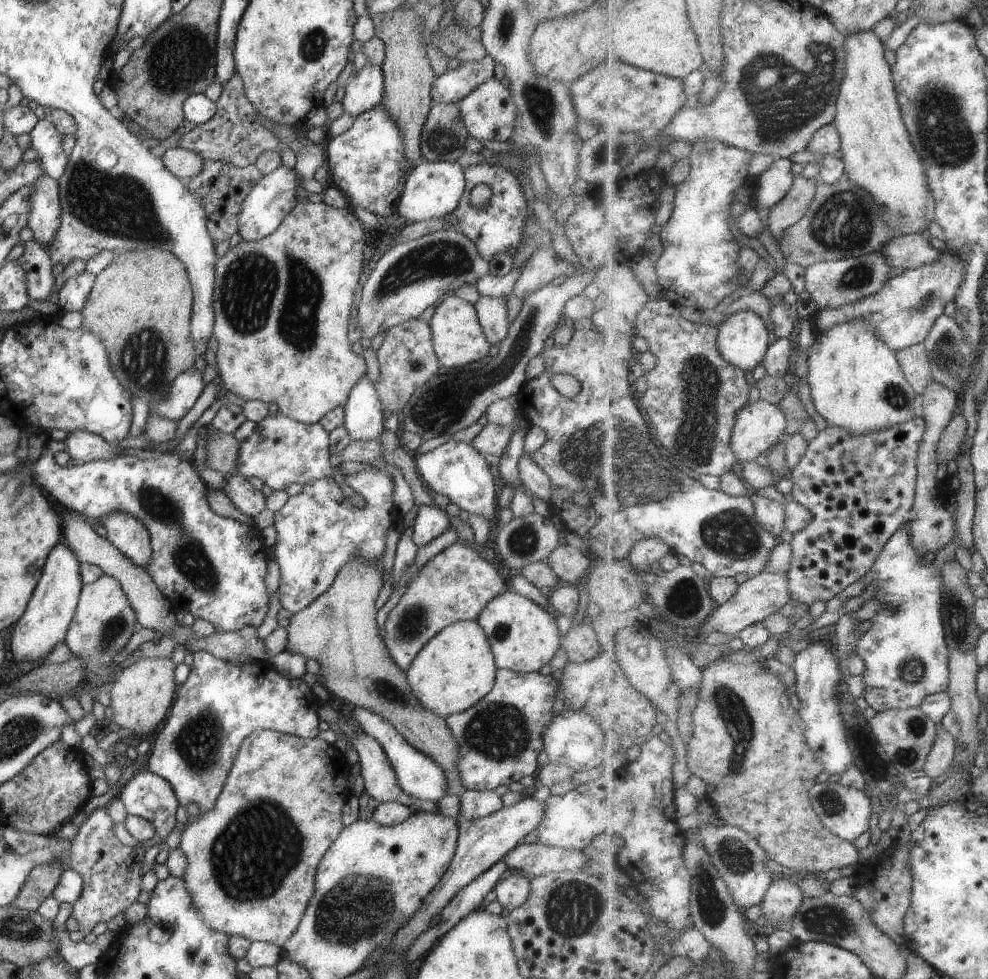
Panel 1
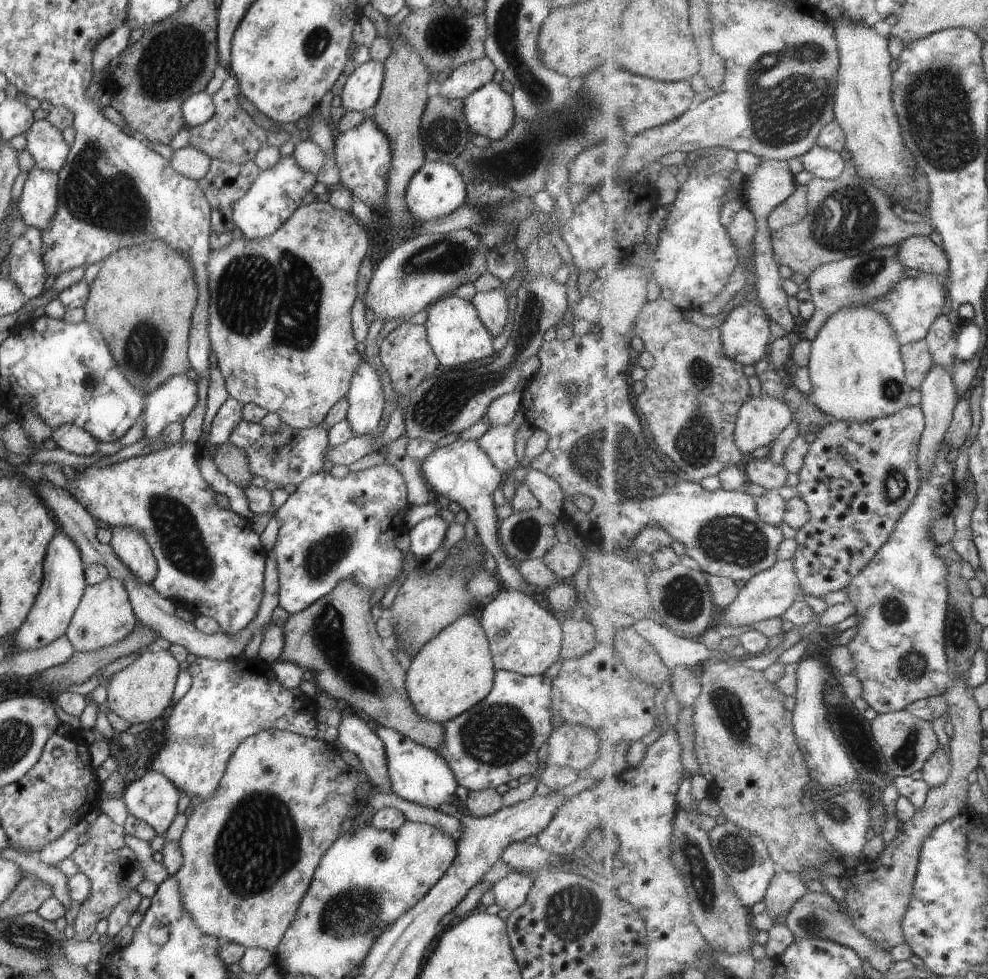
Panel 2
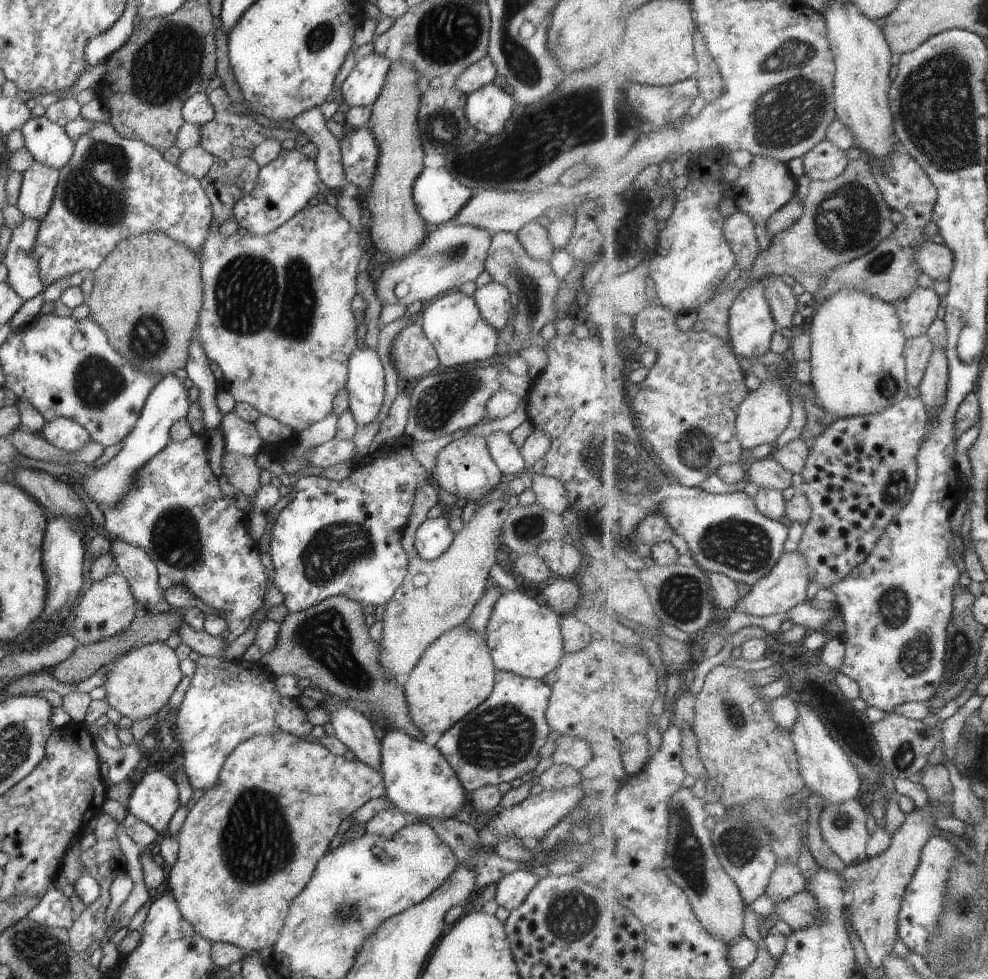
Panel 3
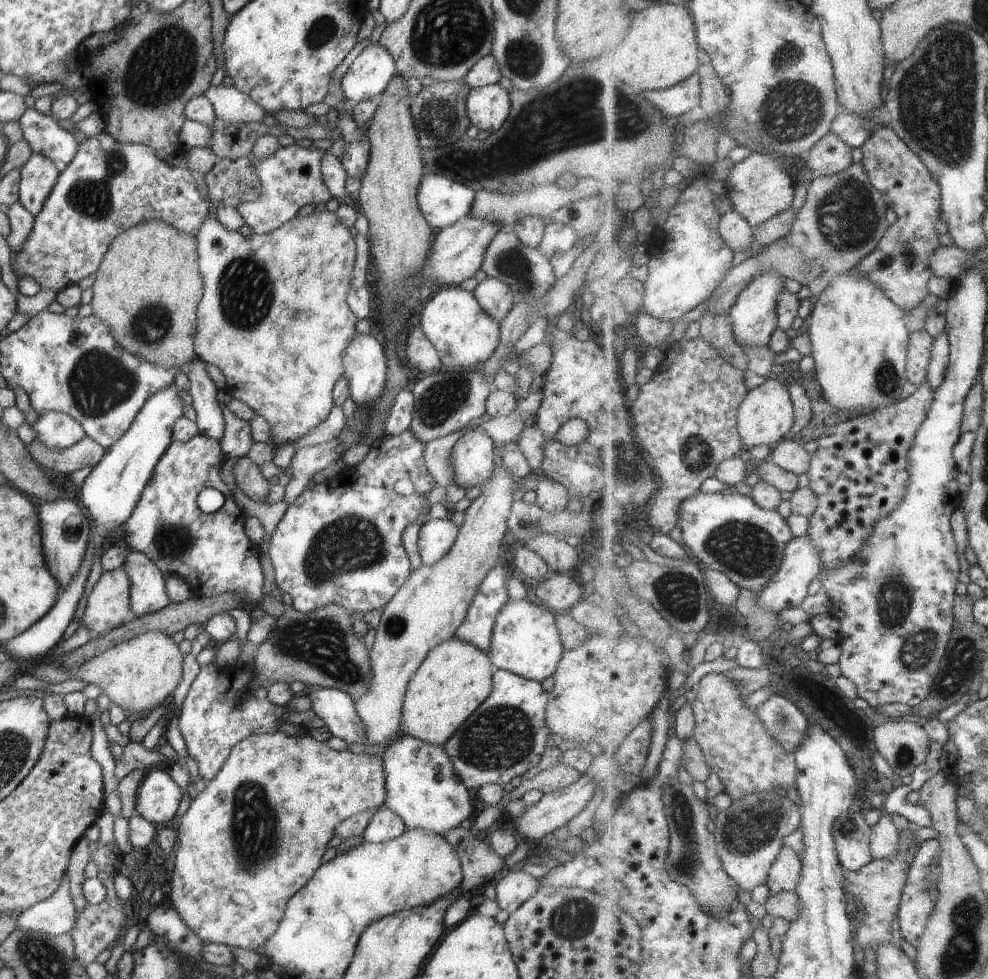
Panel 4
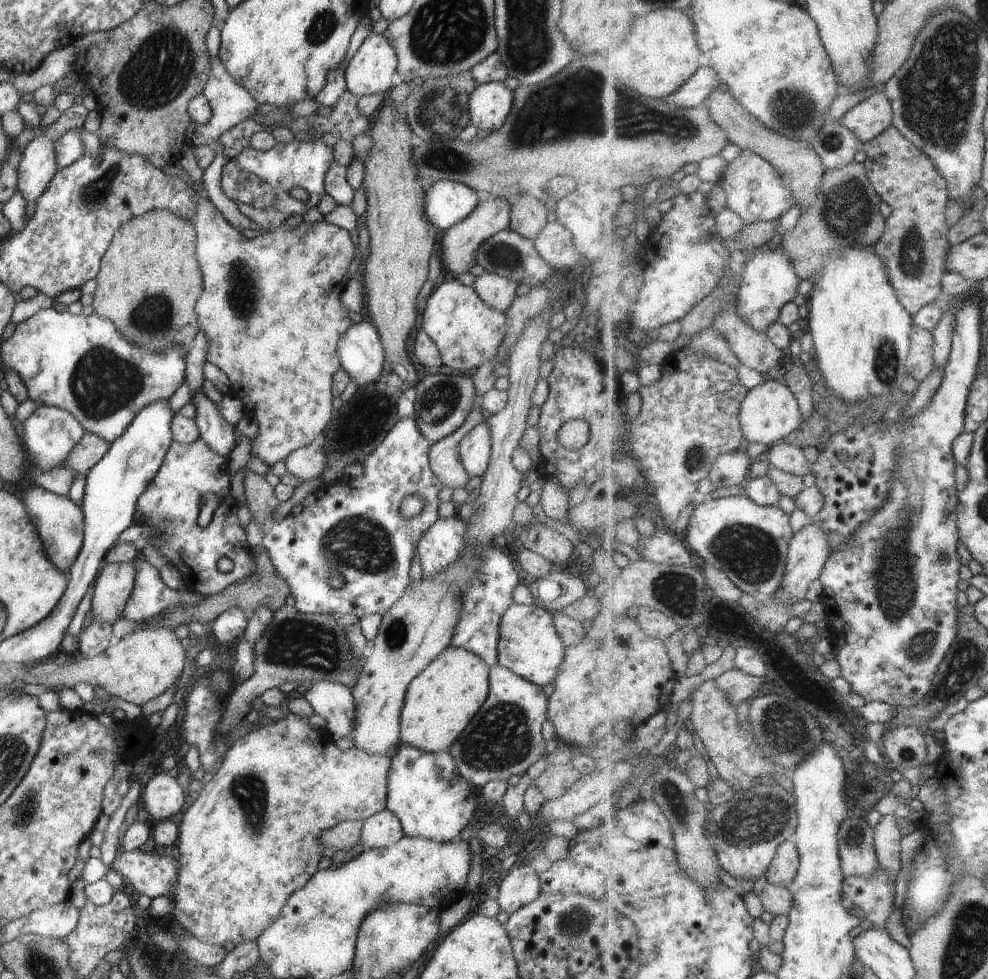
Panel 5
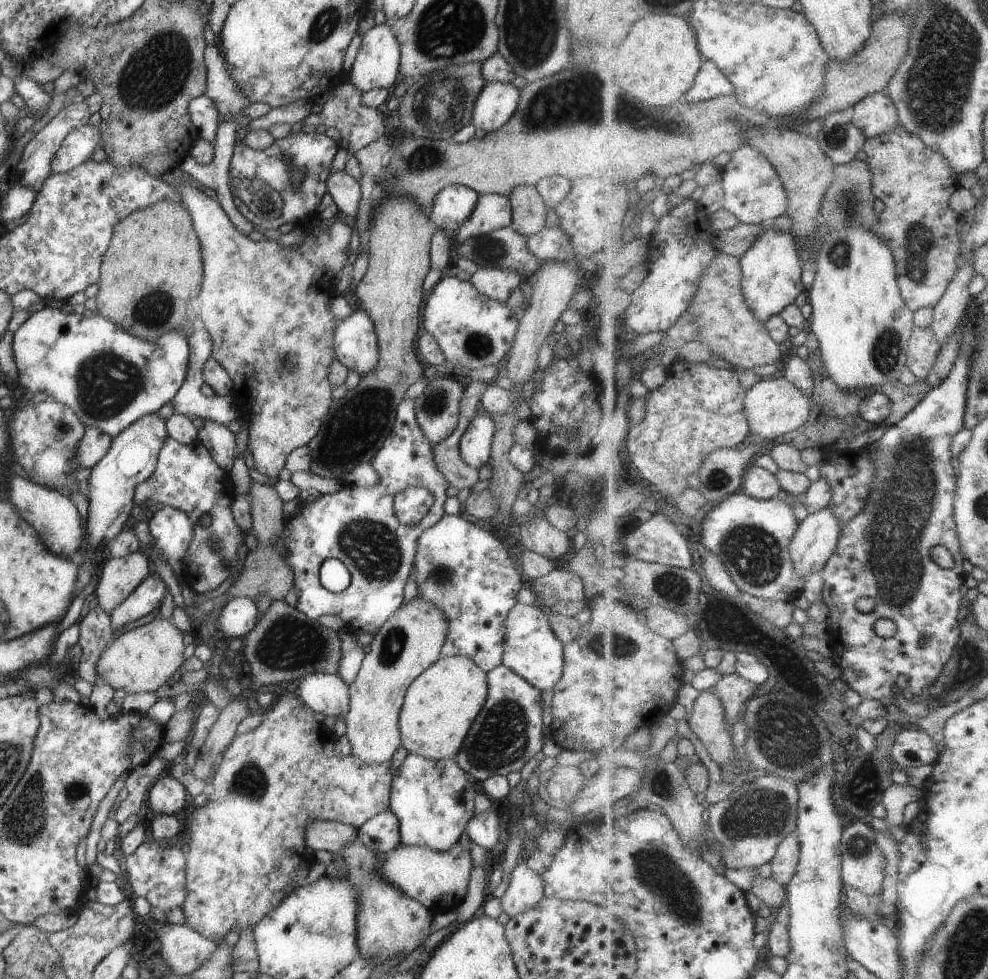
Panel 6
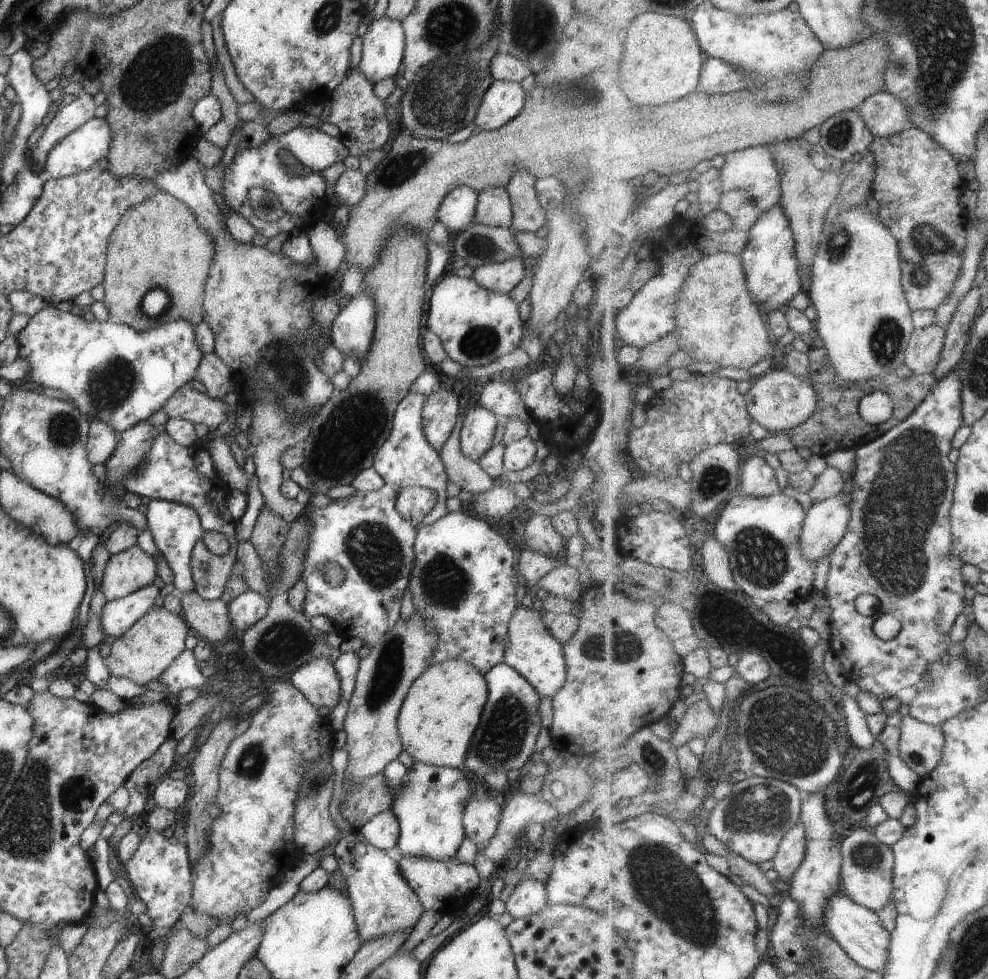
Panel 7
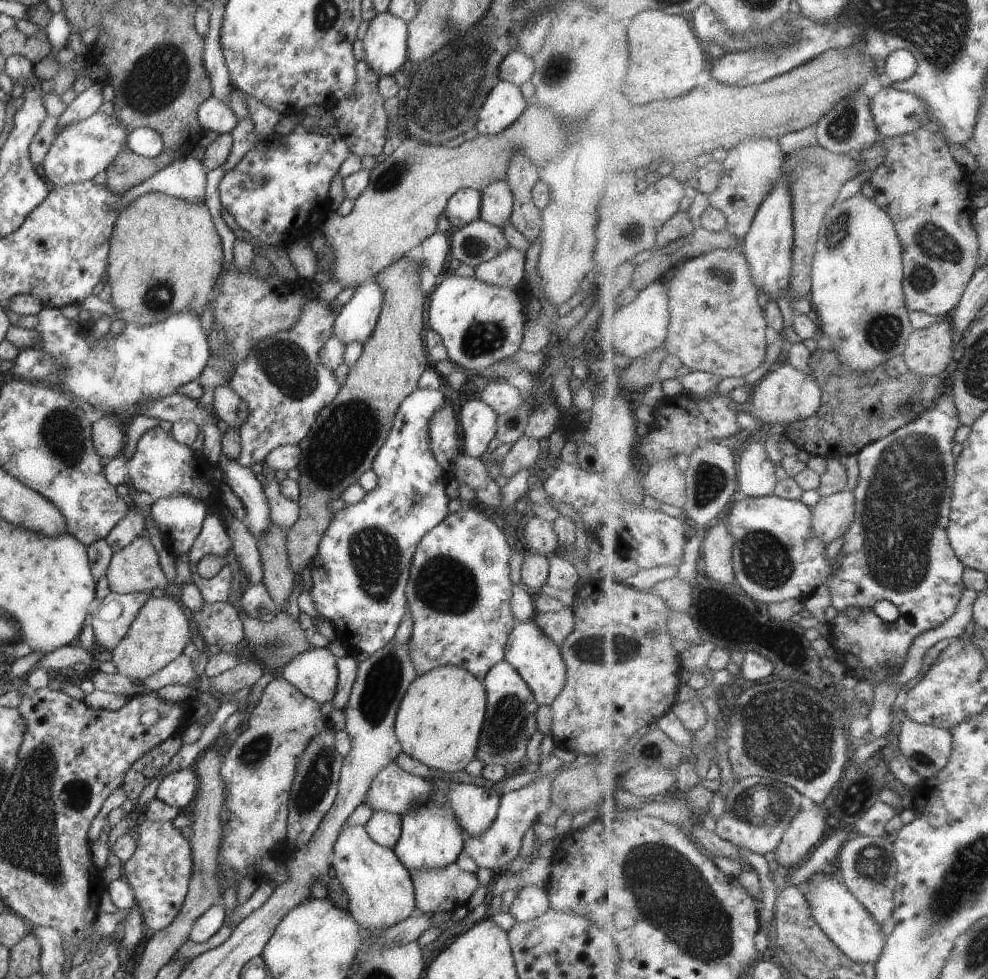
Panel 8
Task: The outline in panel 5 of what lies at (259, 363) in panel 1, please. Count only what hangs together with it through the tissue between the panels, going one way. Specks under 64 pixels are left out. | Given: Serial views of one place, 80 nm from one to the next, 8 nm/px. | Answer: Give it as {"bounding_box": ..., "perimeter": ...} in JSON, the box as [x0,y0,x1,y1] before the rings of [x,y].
{"bounding_box":[190,194,357,467],"perimeter":[[[196,194],[194,199],[196,200],[196,207],[190,222],[196,234],[194,247],[196,261],[202,276],[202,291],[195,301],[193,309],[198,320],[198,327],[207,340],[205,360],[215,364],[217,368],[224,372],[230,382],[228,394],[238,396],[245,405],[247,416],[257,421],[258,432],[252,440],[251,446],[253,446],[256,457],[271,467],[278,460],[285,460],[292,450],[315,442],[319,433],[330,421],[332,415],[331,398],[334,397],[331,394],[332,376],[340,367],[336,350],[341,335],[352,323],[349,318],[350,312],[339,301],[339,294],[344,287],[345,272],[349,268],[349,262],[357,251],[357,247],[349,237],[348,228],[341,228],[337,224],[331,224],[324,219],[314,222],[301,221],[294,227],[281,223],[275,230],[267,231],[264,234],[260,232],[259,236],[246,239],[237,228],[230,226],[223,219],[219,210],[209,199],[204,199],[199,194]]]}

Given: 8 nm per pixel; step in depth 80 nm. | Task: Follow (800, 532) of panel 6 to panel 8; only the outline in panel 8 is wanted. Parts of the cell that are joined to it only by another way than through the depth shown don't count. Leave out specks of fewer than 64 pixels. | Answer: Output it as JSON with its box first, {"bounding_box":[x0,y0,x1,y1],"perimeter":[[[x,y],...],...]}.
{"bounding_box":[812,489,856,545],"perimeter":[[[848,489],[821,498],[812,507],[814,534],[824,545],[843,538],[855,521],[856,498]]]}

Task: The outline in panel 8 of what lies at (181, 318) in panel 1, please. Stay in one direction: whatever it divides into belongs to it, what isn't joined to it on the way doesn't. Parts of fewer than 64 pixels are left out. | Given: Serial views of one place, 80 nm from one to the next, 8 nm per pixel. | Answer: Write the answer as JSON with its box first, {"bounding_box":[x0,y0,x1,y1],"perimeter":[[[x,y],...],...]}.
{"bounding_box":[106,191,222,327],"perimeter":[[[157,191],[143,193],[119,212],[108,241],[106,283],[115,318],[142,327],[161,322],[179,311],[193,310],[201,316],[209,301],[208,292],[220,274],[222,259],[221,242],[203,202],[188,203]]]}

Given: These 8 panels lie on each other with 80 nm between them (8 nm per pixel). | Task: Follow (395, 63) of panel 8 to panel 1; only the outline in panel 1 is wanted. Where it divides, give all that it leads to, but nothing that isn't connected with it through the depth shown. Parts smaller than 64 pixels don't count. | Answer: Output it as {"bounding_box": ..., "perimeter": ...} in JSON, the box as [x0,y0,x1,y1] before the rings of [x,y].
{"bounding_box":[342,65,384,116],"perimeter":[[[365,65],[361,70],[350,76],[346,82],[345,93],[342,101],[342,112],[351,116],[359,116],[362,112],[373,108],[376,104],[380,104],[384,93],[382,70],[380,67],[372,67],[371,65]]]}

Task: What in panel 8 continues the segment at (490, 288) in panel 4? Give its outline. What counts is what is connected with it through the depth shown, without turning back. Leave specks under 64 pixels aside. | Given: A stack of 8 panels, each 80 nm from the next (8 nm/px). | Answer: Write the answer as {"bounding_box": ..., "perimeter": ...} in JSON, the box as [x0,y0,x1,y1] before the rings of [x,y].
{"bounding_box":[474,247,524,289],"perimeter":[[[507,247],[497,256],[474,266],[474,277],[496,287],[513,289],[523,282],[523,262],[524,252]]]}

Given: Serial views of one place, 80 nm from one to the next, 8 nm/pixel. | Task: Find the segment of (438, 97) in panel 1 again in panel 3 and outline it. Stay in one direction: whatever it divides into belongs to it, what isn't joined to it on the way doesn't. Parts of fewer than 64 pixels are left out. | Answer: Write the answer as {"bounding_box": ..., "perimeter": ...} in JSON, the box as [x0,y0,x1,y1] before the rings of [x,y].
{"bounding_box":[454,55,496,95],"perimeter":[[[485,55],[472,62],[454,78],[454,87],[464,95],[468,95],[480,86],[490,83],[495,78],[495,74],[496,68],[491,57]]]}

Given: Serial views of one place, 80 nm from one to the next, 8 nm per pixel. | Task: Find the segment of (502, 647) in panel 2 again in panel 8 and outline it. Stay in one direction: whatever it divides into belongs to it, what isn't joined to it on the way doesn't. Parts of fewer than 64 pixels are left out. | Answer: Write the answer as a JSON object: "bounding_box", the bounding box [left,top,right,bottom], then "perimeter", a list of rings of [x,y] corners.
{"bounding_box":[502,618,566,705],"perimeter":[[[532,618],[514,623],[506,638],[502,660],[513,666],[517,674],[527,683],[538,705],[550,705],[564,687],[566,666],[561,658],[558,645],[544,636]]]}

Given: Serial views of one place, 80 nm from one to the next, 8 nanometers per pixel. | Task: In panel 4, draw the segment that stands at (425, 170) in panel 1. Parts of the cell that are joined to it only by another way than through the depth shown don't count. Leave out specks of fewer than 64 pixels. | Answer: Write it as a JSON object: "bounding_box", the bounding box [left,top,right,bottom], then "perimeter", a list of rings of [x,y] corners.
{"bounding_box":[416,173,475,231],"perimeter":[[[424,173],[416,190],[423,218],[435,231],[465,217],[475,191],[435,173]]]}

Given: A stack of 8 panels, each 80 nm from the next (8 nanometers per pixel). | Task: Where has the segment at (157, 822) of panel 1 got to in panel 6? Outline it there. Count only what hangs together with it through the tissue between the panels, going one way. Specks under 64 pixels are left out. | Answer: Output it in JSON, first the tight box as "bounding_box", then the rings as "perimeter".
{"bounding_box":[147,775,189,815],"perimeter":[[[170,775],[156,778],[150,786],[147,802],[153,812],[171,815],[189,806],[189,798],[185,788]]]}

